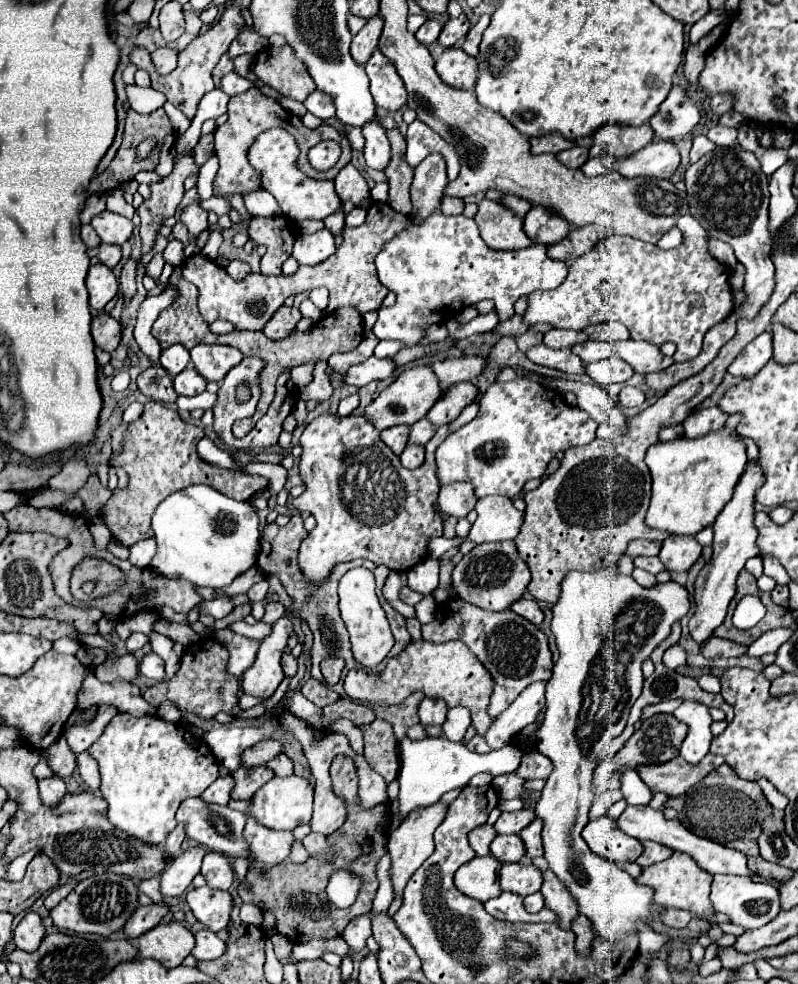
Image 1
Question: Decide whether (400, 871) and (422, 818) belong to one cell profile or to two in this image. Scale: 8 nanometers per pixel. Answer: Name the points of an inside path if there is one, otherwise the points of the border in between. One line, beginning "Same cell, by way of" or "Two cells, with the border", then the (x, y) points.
Same cell, by way of (410, 845)

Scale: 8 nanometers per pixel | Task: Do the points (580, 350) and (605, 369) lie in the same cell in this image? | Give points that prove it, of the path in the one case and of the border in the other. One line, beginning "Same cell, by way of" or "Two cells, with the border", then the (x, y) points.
Two cells, with the border (583, 363), (598, 362), (598, 360), (605, 360), (613, 355)

